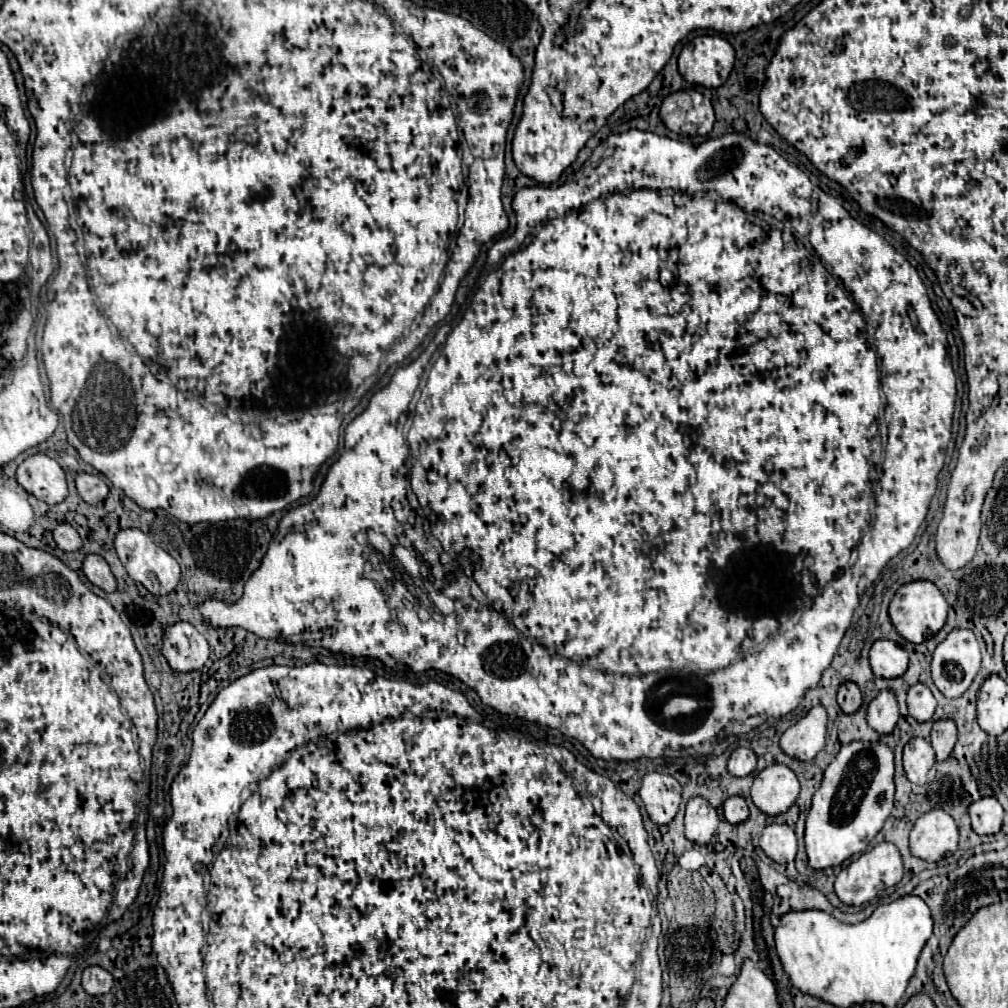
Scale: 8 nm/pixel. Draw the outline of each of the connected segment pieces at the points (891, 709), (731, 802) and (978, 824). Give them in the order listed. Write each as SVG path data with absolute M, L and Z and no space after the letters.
M883 690L867 708L867 722L879 734L891 734L899 720L899 706L895 694Z
M731 796L723 804L723 816L729 824L739 824L749 818L749 808L747 802L741 796Z
M981 798L973 802L973 806L969 806L969 816L971 816L973 830L979 836L997 834L1001 830L1003 808L995 798Z

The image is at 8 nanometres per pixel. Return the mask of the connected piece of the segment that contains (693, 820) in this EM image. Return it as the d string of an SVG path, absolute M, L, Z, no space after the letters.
M691 798L687 802L687 812L685 812L685 836L687 840L707 846L717 830L719 818L713 806L705 798Z

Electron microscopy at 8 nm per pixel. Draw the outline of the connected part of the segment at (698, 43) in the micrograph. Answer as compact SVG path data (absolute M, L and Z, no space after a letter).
M697 36L679 54L679 72L689 84L721 86L735 64L735 50L721 36Z

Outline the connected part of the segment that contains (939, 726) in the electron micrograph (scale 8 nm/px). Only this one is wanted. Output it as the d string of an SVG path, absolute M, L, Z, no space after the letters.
M953 720L933 722L931 744L933 744L937 760L947 760L951 756L951 752L953 752L955 742L957 742L957 728L955 728Z

